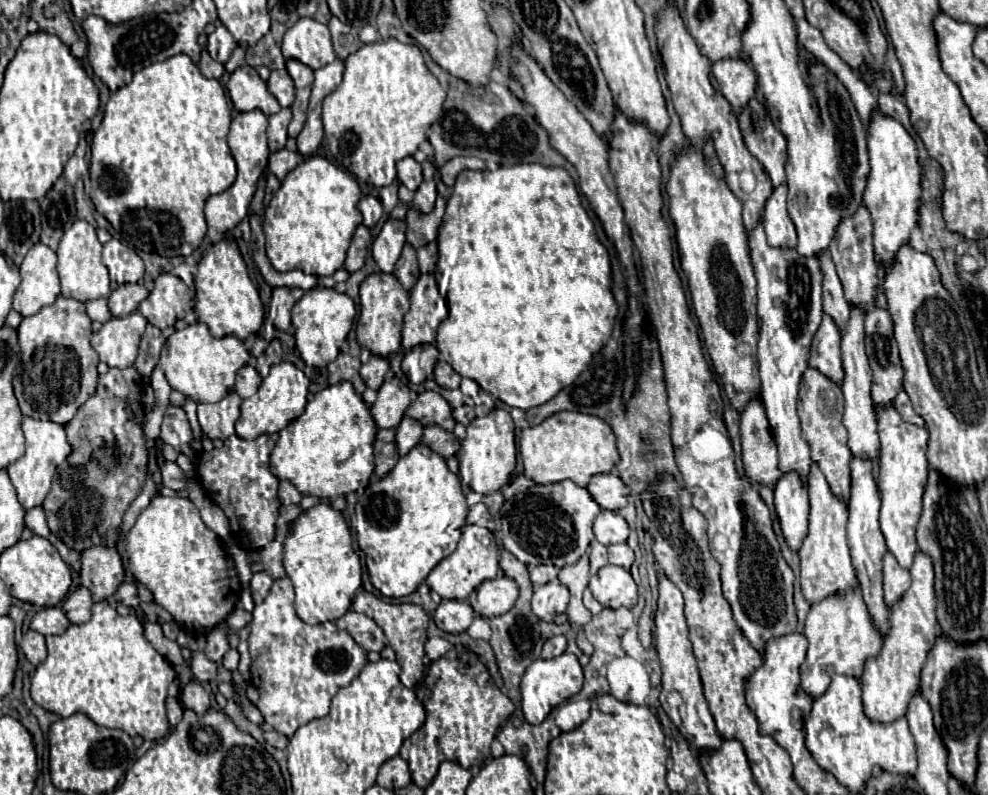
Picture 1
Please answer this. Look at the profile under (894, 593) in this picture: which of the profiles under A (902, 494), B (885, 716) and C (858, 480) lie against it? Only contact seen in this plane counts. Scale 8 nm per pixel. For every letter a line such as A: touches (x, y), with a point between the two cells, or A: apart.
A: touches (897, 560)
B: touches (905, 591)
C: touches (882, 580)

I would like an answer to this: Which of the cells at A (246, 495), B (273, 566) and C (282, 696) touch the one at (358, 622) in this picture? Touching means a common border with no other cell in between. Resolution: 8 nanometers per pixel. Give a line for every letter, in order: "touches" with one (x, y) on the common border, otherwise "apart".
A: apart
B: apart
C: touches (351, 636)

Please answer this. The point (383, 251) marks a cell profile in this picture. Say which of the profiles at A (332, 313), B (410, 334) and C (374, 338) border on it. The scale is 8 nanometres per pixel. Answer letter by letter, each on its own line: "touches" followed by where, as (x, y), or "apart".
A: apart
B: apart
C: touches (384, 272)

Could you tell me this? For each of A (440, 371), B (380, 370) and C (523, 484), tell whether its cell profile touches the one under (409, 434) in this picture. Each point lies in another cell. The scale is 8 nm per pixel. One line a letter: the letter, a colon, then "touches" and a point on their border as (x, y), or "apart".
A: apart
B: apart
C: apart

